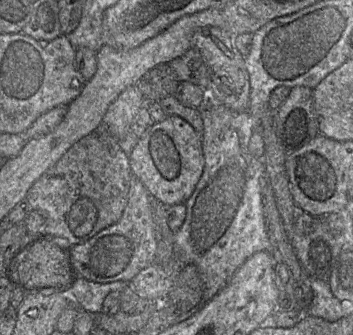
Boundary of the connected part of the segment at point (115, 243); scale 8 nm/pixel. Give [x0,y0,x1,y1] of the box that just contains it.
[64,177,157,283]

